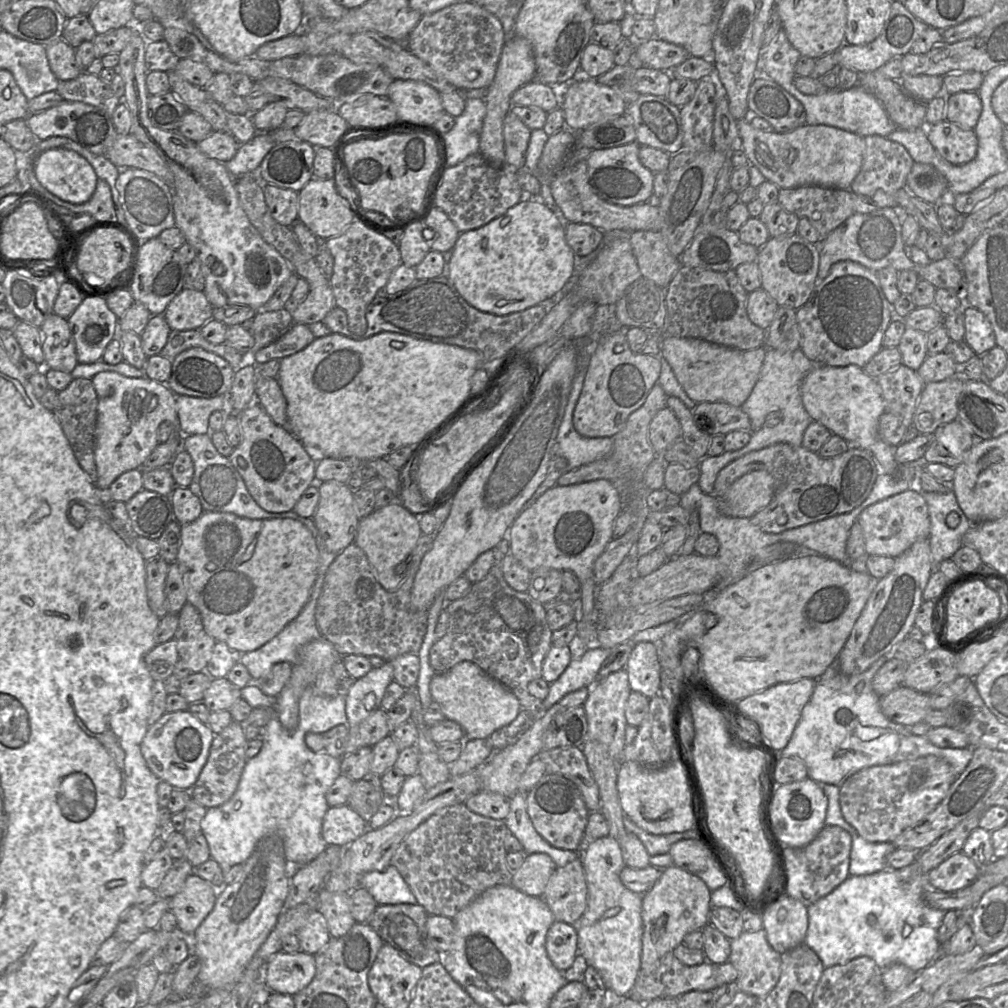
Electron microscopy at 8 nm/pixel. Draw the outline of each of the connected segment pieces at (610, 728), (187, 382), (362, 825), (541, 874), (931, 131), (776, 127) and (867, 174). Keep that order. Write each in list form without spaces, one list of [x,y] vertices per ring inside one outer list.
[[[624,668],[612,672],[603,680],[596,681],[590,688],[587,699],[583,704],[588,723],[587,739],[605,744],[611,757],[618,765],[622,762],[622,751],[626,745],[625,729],[628,723],[625,717],[625,707],[630,693],[628,673]]]
[[[192,347],[181,353],[179,353],[172,360],[172,373],[166,383],[171,391],[176,395],[188,395],[194,397],[212,398],[219,395],[227,395],[227,407],[228,407],[228,395],[232,386],[235,369],[221,356],[209,352],[200,347]]]
[[[349,805],[334,806],[324,815],[322,837],[328,845],[347,847],[368,828],[368,822]]]
[[[545,853],[527,854],[522,866],[512,873],[511,885],[529,896],[541,897],[556,868]]]
[[[945,119],[926,125],[926,131],[937,152],[954,165],[966,164],[977,155],[978,138],[973,129],[962,128]]]
[[[769,77],[754,78],[747,102],[749,113],[764,118],[775,132],[790,132],[806,124],[803,105]]]
[[[871,135],[864,137],[864,140],[865,152],[862,167],[849,190],[855,194],[868,195],[877,190],[894,194],[906,188],[907,176],[915,163],[907,149],[902,144],[884,136]]]

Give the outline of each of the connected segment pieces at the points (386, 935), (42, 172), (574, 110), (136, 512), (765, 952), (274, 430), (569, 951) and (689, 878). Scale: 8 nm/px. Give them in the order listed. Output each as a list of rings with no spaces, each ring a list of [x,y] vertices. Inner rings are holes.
[[[388,904],[378,905],[370,917],[368,924],[381,937],[384,943],[394,947],[409,963],[420,968],[441,962],[442,953],[433,948],[426,929],[428,913],[417,904]]]
[[[49,149],[37,154],[32,162],[34,173],[40,184],[66,202],[72,204],[85,203],[95,192],[98,177],[94,168],[84,157],[72,150]]]
[[[591,78],[571,82],[560,100],[565,127],[574,132],[622,115],[626,106],[613,87]]]
[[[144,488],[126,502],[126,508],[134,536],[157,540],[175,520],[171,497]]]
[[[763,929],[754,932],[743,931],[739,937],[731,940],[728,961],[738,972],[735,982],[739,991],[753,996],[765,998],[776,986],[781,975],[781,954],[771,947]]]
[[[257,401],[236,414],[240,422],[241,442],[234,447],[230,461],[262,509],[274,513],[293,511],[315,477],[317,460],[312,450],[308,451],[288,429],[276,424]]]
[[[555,921],[546,935],[546,951],[553,965],[561,972],[570,968],[578,954],[575,926]]]
[[[672,864],[662,874],[651,890],[642,895],[642,974],[652,974],[661,959],[683,943],[684,937],[693,931],[702,930],[710,921],[712,891],[696,874]]]

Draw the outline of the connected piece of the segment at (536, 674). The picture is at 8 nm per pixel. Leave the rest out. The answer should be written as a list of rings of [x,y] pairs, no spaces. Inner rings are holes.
[[[496,553],[496,562],[488,574],[479,582],[473,583],[469,592],[460,599],[446,602],[445,609],[449,616],[446,634],[438,639],[430,649],[430,664],[435,673],[444,673],[462,661],[473,662],[490,677],[498,680],[517,697],[523,710],[532,714],[542,714],[542,700],[528,692],[528,684],[542,677],[542,665],[552,646],[552,633],[544,606],[534,600],[527,592],[511,588],[503,577],[501,558]]]

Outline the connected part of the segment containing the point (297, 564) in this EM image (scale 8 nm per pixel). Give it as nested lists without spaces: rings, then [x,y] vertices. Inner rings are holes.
[[[203,512],[195,521],[181,524],[181,542],[176,562],[182,568],[187,602],[198,609],[205,632],[216,641],[224,642],[230,648],[246,653],[266,644],[299,615],[318,574],[319,550],[311,531],[302,522],[292,518],[249,519],[232,513]]]

